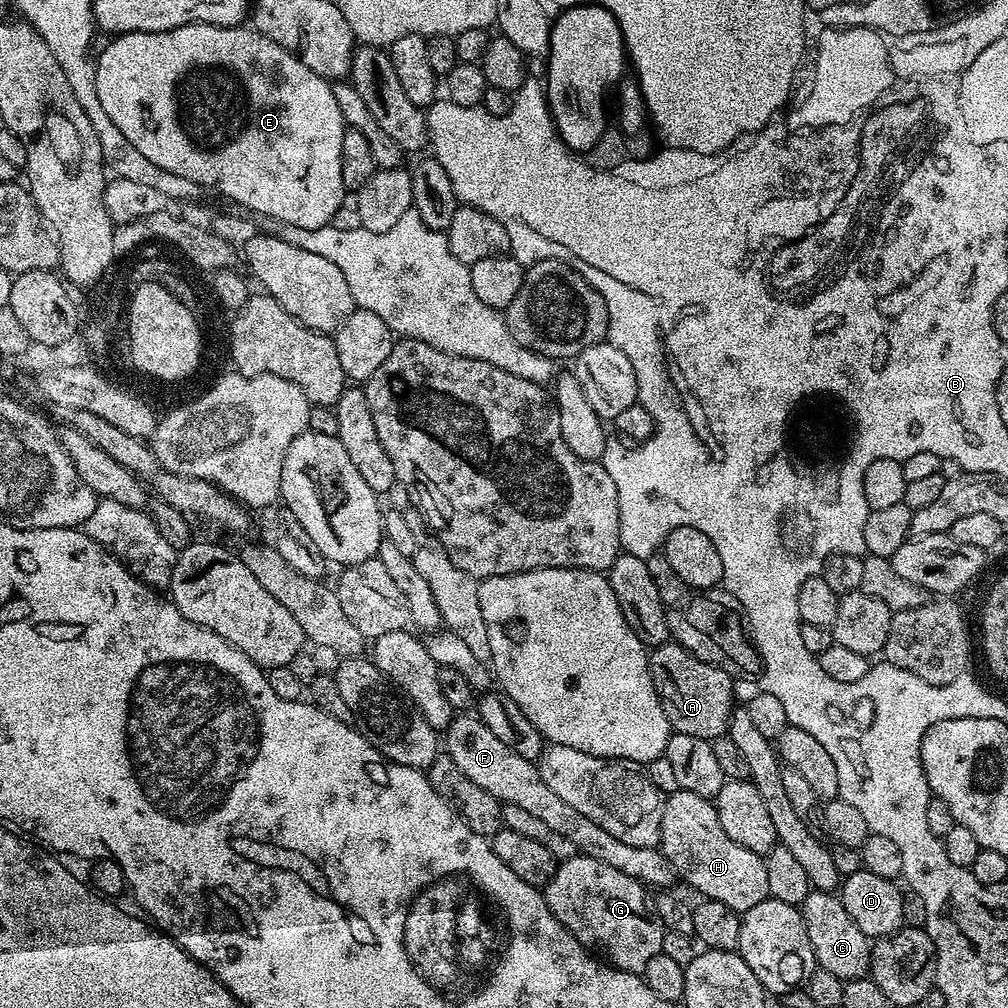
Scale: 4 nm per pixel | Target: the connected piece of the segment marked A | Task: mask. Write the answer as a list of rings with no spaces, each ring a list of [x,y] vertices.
[[[675,642],[659,644],[657,648],[651,649],[648,669],[672,732],[711,741],[727,733],[728,720],[734,711],[734,680],[726,674],[726,670],[710,662],[702,662],[702,658],[690,654],[681,644]]]

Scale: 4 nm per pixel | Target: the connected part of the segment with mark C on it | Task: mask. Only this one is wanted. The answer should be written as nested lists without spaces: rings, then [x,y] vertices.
[[[809,892],[804,903],[799,905],[806,922],[806,934],[810,934],[810,946],[814,950],[814,958],[819,967],[830,970],[839,980],[858,980],[869,975],[872,966],[872,944],[858,926],[854,926],[854,918],[846,914],[846,906],[842,906],[836,892]]]

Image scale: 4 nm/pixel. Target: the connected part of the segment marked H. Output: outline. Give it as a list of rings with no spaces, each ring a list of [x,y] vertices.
[[[689,792],[671,793],[664,801],[658,847],[673,873],[679,879],[681,876],[694,891],[701,892],[701,897],[723,902],[730,910],[741,914],[748,912],[750,906],[758,906],[758,902],[769,899],[764,856],[726,838],[726,830],[722,830],[722,822],[718,822],[712,800]]]

